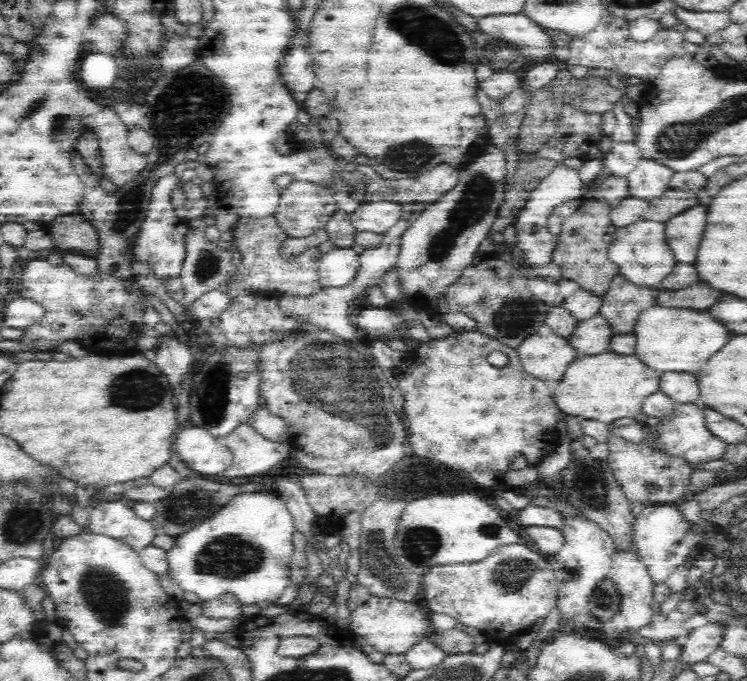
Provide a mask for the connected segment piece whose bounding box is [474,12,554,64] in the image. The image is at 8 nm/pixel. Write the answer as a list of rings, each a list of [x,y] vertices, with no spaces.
[[[523,12],[474,17],[474,21],[484,34],[520,47],[532,64],[542,63],[552,54],[552,39]]]

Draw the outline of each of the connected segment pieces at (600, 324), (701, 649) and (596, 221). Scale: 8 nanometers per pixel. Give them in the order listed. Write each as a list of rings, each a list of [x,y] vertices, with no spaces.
[[[601,314],[578,322],[566,341],[576,350],[578,356],[594,356],[608,351],[610,338],[614,335],[610,325]]]
[[[708,623],[693,630],[682,647],[679,660],[690,664],[706,661],[720,647],[724,627],[725,624]]]
[[[594,198],[586,201],[574,216],[570,216],[562,224],[562,232],[552,254],[552,264],[560,268],[558,272],[562,272],[562,278],[574,280],[578,282],[580,289],[600,297],[606,292],[611,280],[619,275],[618,267],[608,262],[606,250],[614,238],[614,230],[617,229],[612,226],[610,209],[608,203],[598,202]]]

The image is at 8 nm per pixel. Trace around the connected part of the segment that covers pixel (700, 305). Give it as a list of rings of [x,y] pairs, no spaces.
[[[694,284],[678,290],[666,290],[658,288],[656,294],[656,306],[666,308],[694,308],[694,310],[706,310],[714,302],[718,302],[720,292],[714,292],[714,288],[704,284]]]

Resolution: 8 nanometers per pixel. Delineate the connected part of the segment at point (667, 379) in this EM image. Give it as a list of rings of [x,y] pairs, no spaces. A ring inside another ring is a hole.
[[[665,372],[658,376],[659,390],[666,394],[675,405],[697,403],[698,381],[690,373]]]

